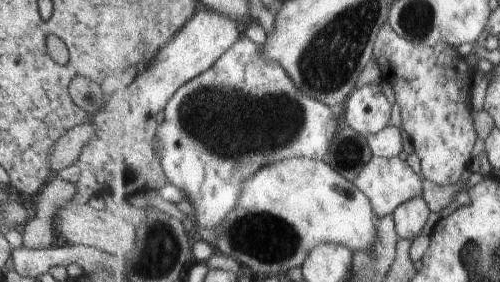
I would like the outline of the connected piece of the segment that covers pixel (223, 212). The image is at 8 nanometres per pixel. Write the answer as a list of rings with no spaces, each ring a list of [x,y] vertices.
[[[246,36],[241,41],[238,41],[225,56],[221,57],[209,71],[197,76],[193,81],[184,85],[167,106],[165,114],[165,121],[160,127],[159,133],[159,138],[163,144],[162,150],[159,152],[160,158],[167,170],[167,175],[171,178],[171,183],[185,191],[185,195],[191,199],[194,205],[194,217],[199,230],[198,236],[205,237],[213,245],[216,245],[216,239],[218,238],[218,231],[216,229],[223,223],[224,219],[227,219],[231,215],[231,212],[234,212],[238,208],[239,202],[242,200],[243,192],[245,192],[244,185],[251,176],[257,174],[266,165],[275,164],[278,161],[288,160],[294,157],[325,159],[327,153],[333,148],[333,137],[337,135],[339,125],[341,125],[341,121],[337,119],[337,113],[335,113],[333,106],[305,93],[295,83],[292,75],[284,68],[284,65],[281,65],[279,62],[269,62],[264,58],[263,44],[255,43],[253,39],[249,39]]]

